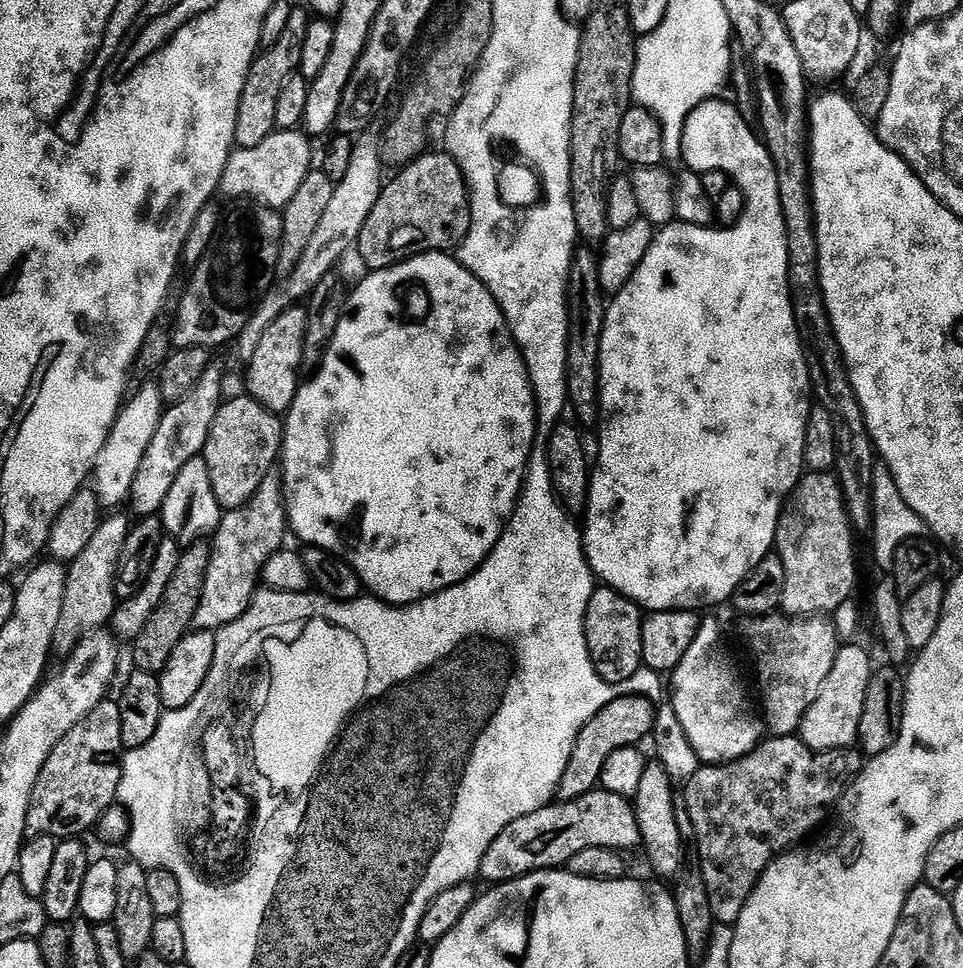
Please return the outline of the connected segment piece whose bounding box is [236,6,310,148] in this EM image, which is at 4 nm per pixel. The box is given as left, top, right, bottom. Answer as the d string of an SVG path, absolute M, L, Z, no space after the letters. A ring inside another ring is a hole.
M293 7L287 25L274 46L263 49L252 63L246 86L242 90L242 102L238 106L238 126L236 127L236 144L242 148L253 148L266 142L272 132L277 131L278 98L282 95L282 86L291 76L297 75L302 62L302 45L306 42L306 30L310 23L307 7Z

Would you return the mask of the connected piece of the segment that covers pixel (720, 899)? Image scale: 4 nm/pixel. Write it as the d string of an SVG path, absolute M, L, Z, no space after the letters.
M794 735L772 736L757 744L756 749L750 754L746 754L737 760L731 760L729 764L706 764L697 769L696 773L683 785L684 795L682 792L682 801L685 804L686 810L689 812L690 821L694 824L694 830L697 834L698 850L701 854L701 862L698 865L698 870L704 875L706 894L710 894L710 910L714 914L717 924L736 925L738 918L742 914L742 910L746 906L746 902L750 898L750 894L756 889L756 883L760 881L760 875L771 866L777 856L783 856L784 853L789 851L793 846L807 841L809 839L807 836L810 835L827 816L829 819L830 810L835 809L836 805L840 803L840 797L843 796L848 785L856 779L857 774L864 768L865 763L865 757L862 755L859 747L853 746L850 748L830 750L829 752L815 752L813 748L804 744L804 741L800 739L799 735Z

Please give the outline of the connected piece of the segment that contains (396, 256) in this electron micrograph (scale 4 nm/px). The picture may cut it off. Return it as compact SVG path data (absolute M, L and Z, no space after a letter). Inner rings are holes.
M429 150L418 157L412 164L399 169L392 181L385 183L380 189L378 202L374 202L374 210L370 210L370 218L366 218L366 226L362 226L358 241L358 252L364 259L365 269L377 272L407 260L410 256L421 256L424 252L447 252L459 249L460 243L472 225L472 202L468 198L468 183L464 180L458 162L447 151Z

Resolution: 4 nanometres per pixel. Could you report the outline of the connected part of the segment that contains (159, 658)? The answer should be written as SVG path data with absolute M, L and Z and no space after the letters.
M207 543L187 545L178 558L178 566L174 566L174 578L170 578L170 586L166 586L166 594L162 594L162 602L150 614L150 622L146 622L142 634L131 641L132 660L137 669L159 674L170 662L170 654L174 654L174 646L182 642L192 628L192 619L200 605L204 589L204 575L208 572L212 549Z

